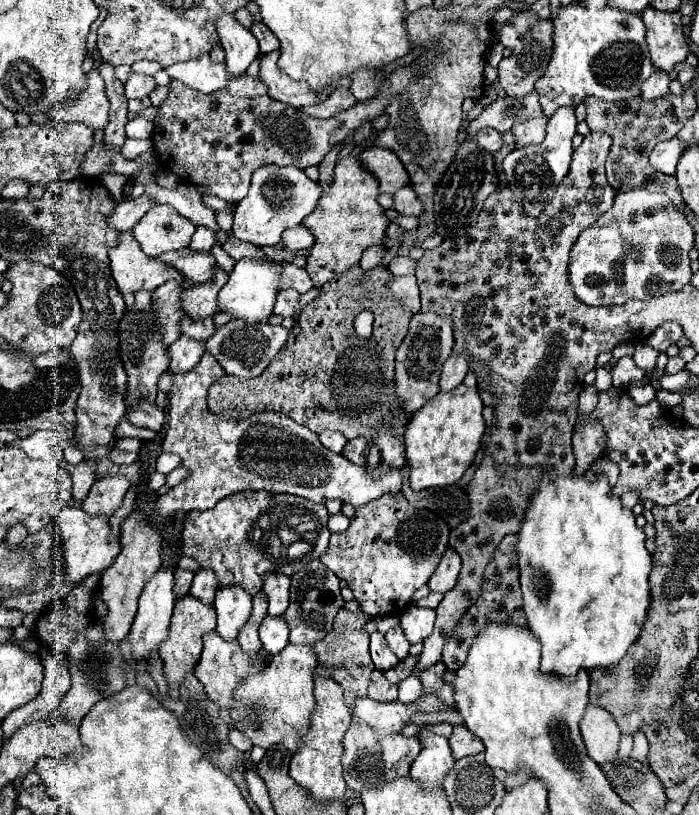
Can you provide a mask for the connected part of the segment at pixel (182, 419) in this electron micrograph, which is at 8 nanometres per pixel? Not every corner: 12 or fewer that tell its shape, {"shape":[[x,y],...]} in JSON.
{"shape":[[208,351],[174,375],[162,451],[188,475],[166,509],[248,489],[358,509],[400,491],[282,413],[210,413]]}

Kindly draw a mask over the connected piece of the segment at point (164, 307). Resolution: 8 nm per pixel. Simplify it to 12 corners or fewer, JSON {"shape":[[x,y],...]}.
{"shape":[[166,281],[152,293],[152,307],[162,325],[162,343],[180,337],[182,285]]}

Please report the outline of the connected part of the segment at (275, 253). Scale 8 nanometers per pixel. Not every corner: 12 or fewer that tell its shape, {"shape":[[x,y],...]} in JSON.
{"shape":[[261,248],[274,261],[290,262],[299,251],[275,250]]}

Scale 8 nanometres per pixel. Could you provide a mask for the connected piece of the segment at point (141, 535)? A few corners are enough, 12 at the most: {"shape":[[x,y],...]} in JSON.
{"shape":[[134,511],[100,581],[112,643],[126,639],[162,537]]}

